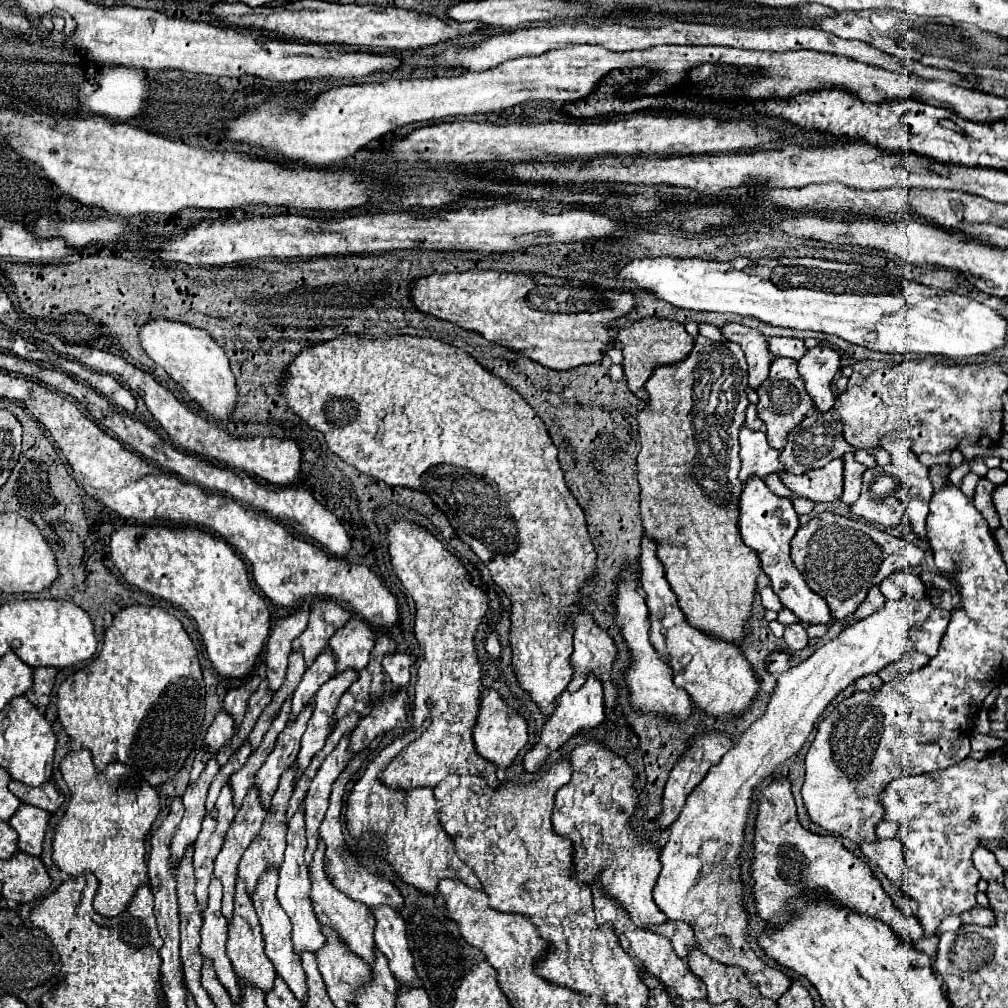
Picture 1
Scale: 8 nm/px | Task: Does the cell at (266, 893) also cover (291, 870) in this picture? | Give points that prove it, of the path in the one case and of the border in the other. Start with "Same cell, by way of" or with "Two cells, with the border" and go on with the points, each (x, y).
Two cells, with the border (279, 870), (276, 897), (282, 909), (290, 918), (293, 950), (295, 956), (300, 956)

